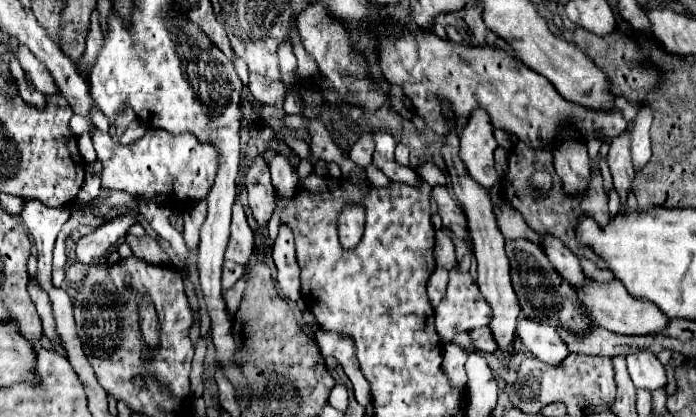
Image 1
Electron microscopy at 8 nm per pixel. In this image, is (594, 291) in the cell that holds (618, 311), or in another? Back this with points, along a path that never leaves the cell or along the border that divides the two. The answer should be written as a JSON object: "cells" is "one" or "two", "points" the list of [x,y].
{"cells":"one","points":[[606,303]]}

